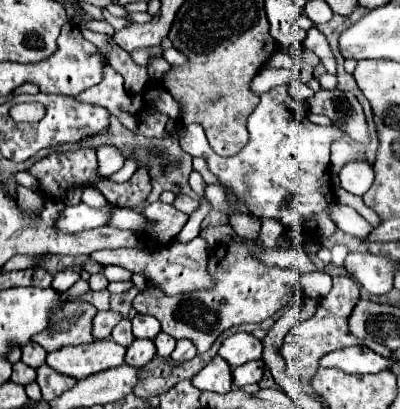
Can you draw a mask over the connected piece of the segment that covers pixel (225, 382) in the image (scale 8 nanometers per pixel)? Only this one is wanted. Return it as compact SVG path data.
M214 356L194 378L192 384L198 390L210 390L210 392L230 392L232 390L232 368L228 362L220 356Z

